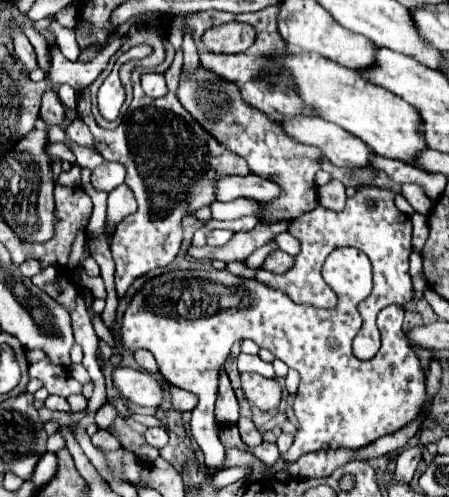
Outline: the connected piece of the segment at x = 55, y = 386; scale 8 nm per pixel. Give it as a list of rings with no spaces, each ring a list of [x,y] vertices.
[[[47,359],[29,365],[29,375],[41,379],[49,393],[55,393],[61,397],[67,397],[71,393],[81,393],[81,387],[83,387],[79,381],[75,381],[69,375],[69,369],[59,369],[59,365],[51,365],[51,361]]]

